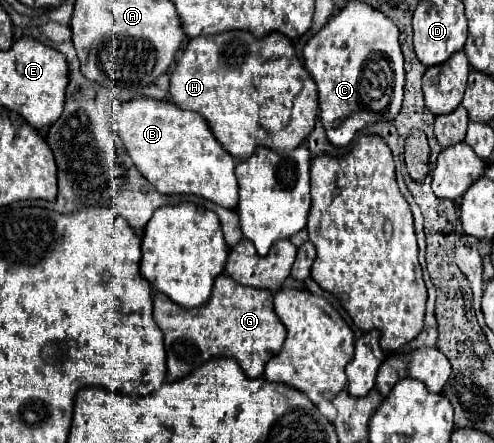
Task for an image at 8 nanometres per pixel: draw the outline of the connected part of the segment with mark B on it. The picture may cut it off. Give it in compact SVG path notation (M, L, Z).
M137 98L121 106L115 118L115 130L139 172L161 194L195 194L217 206L237 208L235 158L215 140L201 114L181 110L167 100Z

